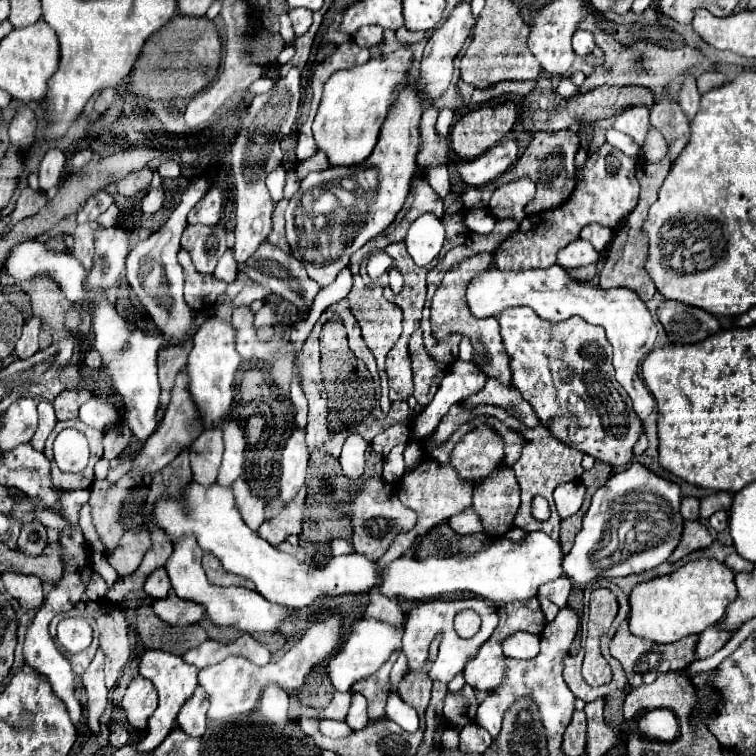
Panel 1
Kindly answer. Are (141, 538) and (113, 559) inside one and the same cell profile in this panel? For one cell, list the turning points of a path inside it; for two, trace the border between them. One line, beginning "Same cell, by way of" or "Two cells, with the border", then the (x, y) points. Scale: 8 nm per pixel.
Same cell, by way of (128, 549)

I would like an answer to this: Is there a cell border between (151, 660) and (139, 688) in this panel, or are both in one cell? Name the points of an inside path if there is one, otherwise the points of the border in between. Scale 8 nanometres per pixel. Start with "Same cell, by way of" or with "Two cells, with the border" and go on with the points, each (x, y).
Two cells, with the border (140, 674), (153, 683), (159, 695), (158, 708), (149, 718), (147, 731), (142, 733)

